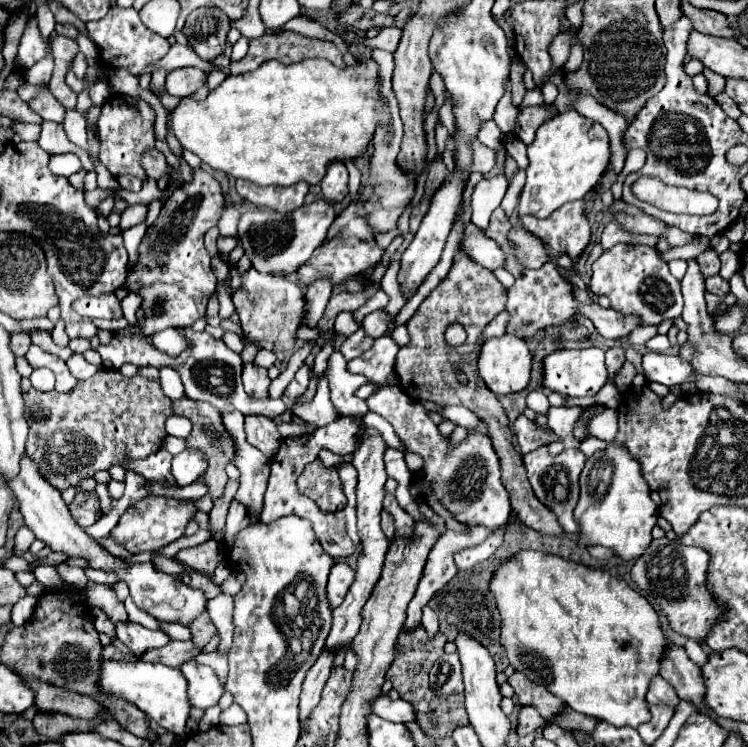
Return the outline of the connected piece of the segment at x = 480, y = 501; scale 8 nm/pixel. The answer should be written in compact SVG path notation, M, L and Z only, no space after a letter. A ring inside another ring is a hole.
M387 385L379 387L369 399L367 407L373 413L379 413L383 419L387 419L395 433L403 439L407 451L419 453L425 459L423 469L417 471L409 491L413 497L419 497L427 485L435 489L435 495L441 499L441 503L455 513L455 519L459 523L469 525L485 525L489 529L501 527L507 523L511 505L509 495L505 487L501 485L499 477L499 459L493 451L491 439L479 431L469 433L465 441L461 441L457 447L451 447L449 439L441 437L437 431L437 425L431 421L429 413L415 401L411 401L399 385Z

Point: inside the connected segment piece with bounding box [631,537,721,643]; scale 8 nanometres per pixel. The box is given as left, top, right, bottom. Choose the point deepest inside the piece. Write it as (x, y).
(673, 574)

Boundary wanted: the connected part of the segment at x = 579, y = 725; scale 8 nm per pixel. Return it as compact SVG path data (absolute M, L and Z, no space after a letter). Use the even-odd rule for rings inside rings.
M565 705L563 711L551 719L551 723L557 723L557 725L569 727L569 729L587 729L587 731L591 731L595 719L589 717L589 715L581 715L577 711L573 711L569 705Z

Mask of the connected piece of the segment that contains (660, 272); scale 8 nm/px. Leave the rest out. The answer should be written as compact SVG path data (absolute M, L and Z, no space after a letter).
M617 243L609 251L603 251L603 255L593 263L589 291L597 295L607 293L615 311L637 313L645 325L659 325L665 319L677 319L683 311L681 283L669 273L669 265L661 259L659 251L649 245Z

